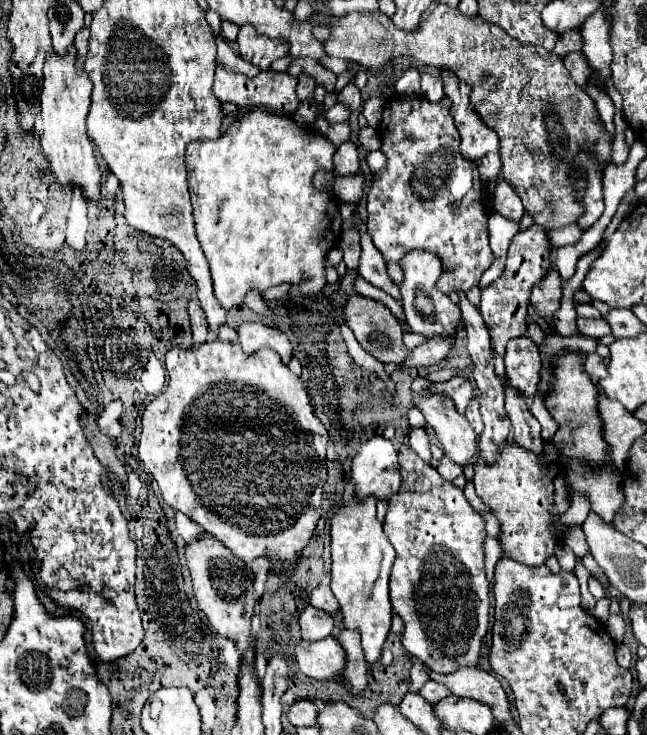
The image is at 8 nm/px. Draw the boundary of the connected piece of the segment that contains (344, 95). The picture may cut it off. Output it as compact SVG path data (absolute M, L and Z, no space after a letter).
M351 81L343 91L339 91L337 101L343 103L343 105L349 105L351 111L357 111L359 109L359 105L361 105L361 93L359 93L355 81Z

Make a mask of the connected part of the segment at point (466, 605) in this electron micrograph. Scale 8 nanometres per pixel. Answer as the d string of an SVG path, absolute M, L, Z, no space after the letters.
M409 443L399 449L399 467L403 471L401 489L389 499L383 531L397 551L389 587L393 611L403 619L403 645L435 673L451 673L459 667L473 667L489 625L489 581L485 575L485 519L463 495L463 489L445 481L437 469L419 459Z

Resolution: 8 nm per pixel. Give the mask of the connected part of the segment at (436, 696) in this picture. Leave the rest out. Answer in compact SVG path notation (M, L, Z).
M427 681L423 687L421 687L421 691L419 691L429 703L439 703L441 699L445 699L445 697L449 697L451 695L451 689L447 687L447 685L443 685L443 683L437 683L437 681Z

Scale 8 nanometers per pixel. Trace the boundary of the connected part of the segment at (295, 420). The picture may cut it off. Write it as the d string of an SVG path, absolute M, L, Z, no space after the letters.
M211 341L199 347L191 347L191 349L171 347L165 355L165 369L169 369L167 389L157 399L153 399L145 407L145 413L143 413L143 429L141 429L141 439L139 439L141 463L157 481L165 503L185 513L191 521L201 525L209 535L217 537L225 547L229 547L243 561L253 561L255 557L269 555L273 559L271 569L279 571L281 581L285 581L287 577L291 577L295 569L295 561L301 555L303 547L309 543L315 531L315 525L321 517L321 493L323 493L323 485L327 479L325 447L329 441L329 433L323 427L323 423L315 417L315 411L309 403L307 387L301 383L301 379L295 373L289 371L289 367L279 359L279 355L275 355L275 351L261 349L253 355L247 355L237 343L223 343L223 341Z

